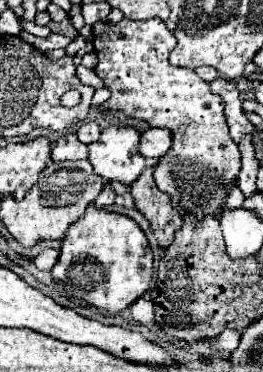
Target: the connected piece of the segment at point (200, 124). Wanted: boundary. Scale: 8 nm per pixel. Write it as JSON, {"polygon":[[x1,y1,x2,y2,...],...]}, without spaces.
{"polygon":[[158,17,142,21,122,19,116,25,100,21,92,29,92,41,94,41,94,53,98,55,98,65,94,71,112,93,110,99,100,107,100,113,106,115,106,111,122,111,132,119,146,121,150,127,170,129,172,147,166,155,162,155,156,161,154,167,156,187,170,197,170,203,178,211,182,211,180,213,182,217,194,215,198,221,202,221,208,215,220,217,220,213,226,209,226,197,232,191,230,185,236,183,240,173,240,151,228,133,222,97,214,95,210,91,210,83,200,79,196,71,172,67,168,63,168,53,176,47,176,37]]}

